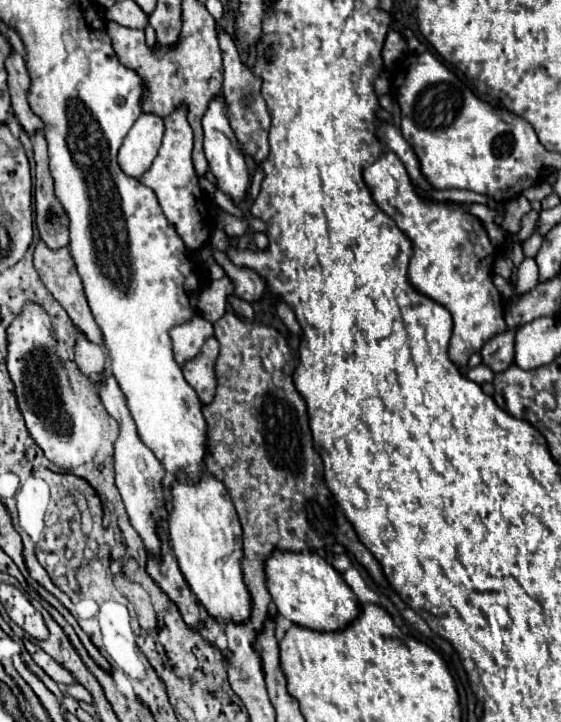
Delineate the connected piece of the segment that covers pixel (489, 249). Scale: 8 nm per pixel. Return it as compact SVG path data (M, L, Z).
M384 151L364 167L364 181L378 207L394 219L398 229L412 241L414 255L408 265L408 281L418 293L444 305L452 313L454 331L448 355L456 367L464 369L470 355L478 353L490 337L504 329L502 297L492 283L492 263L500 253L490 243L482 223L462 205L424 201L414 191L396 153Z

